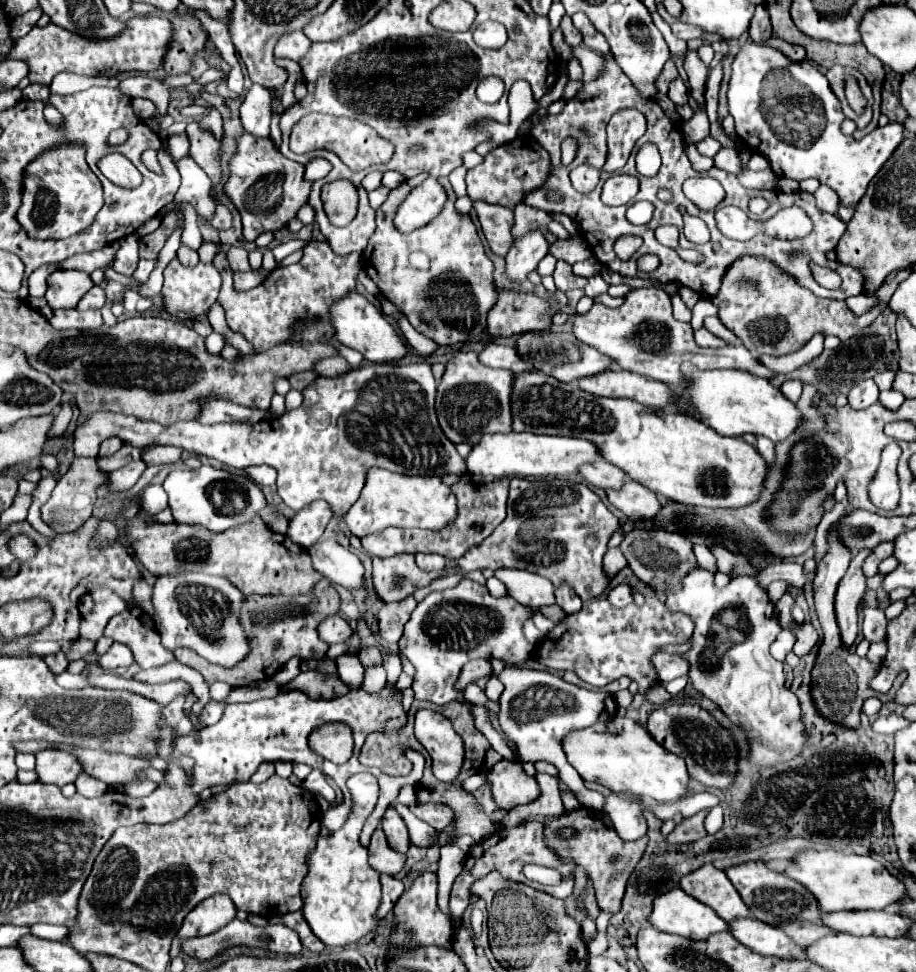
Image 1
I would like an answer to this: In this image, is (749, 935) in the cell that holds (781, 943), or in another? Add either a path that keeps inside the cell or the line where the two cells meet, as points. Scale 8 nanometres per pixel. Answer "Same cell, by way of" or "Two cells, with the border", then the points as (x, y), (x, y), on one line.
Same cell, by way of (780, 935)

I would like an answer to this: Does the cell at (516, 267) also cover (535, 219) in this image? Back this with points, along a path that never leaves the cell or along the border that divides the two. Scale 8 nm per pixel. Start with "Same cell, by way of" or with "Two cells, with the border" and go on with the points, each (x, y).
Two cells, with the border (516, 239), (522, 237), (522, 235), (529, 234), (529, 232), (537, 231), (540, 232), (547, 239), (547, 242), (550, 245)

